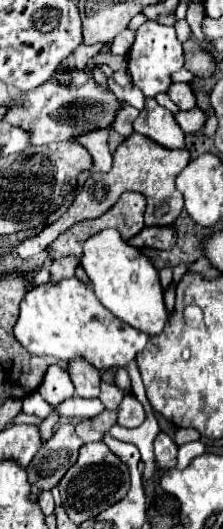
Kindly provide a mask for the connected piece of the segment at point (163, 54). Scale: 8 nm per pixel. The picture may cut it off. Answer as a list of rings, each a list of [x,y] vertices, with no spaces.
[[[146,22],[136,30],[136,40],[128,52],[128,70],[134,86],[138,86],[144,96],[154,98],[156,94],[166,92],[170,86],[170,74],[178,72],[182,66],[184,66],[184,54],[182,44],[176,38],[174,26]]]

